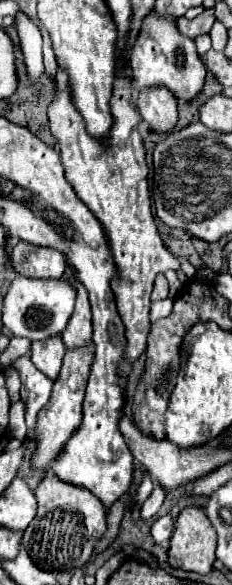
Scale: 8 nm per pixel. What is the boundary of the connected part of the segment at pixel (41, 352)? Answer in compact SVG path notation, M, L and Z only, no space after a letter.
M53 335L53 339L43 339L43 341L33 341L31 343L31 363L43 371L43 375L47 375L49 379L57 379L59 371L61 371L61 363L63 363L63 355L65 355L65 345L61 343L59 335Z

